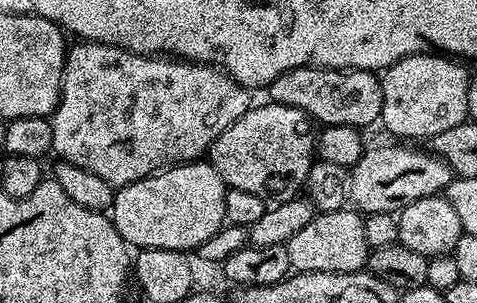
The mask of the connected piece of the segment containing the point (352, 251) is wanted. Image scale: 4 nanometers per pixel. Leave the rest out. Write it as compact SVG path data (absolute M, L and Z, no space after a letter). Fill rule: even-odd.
M354 208L334 210L328 214L316 213L315 218L309 220L309 224L305 224L305 228L301 228L301 232L297 232L297 236L293 236L285 243L289 252L291 270L295 272L337 272L344 274L345 272L357 272L364 269L367 264L369 247L365 240L363 220L364 215Z

